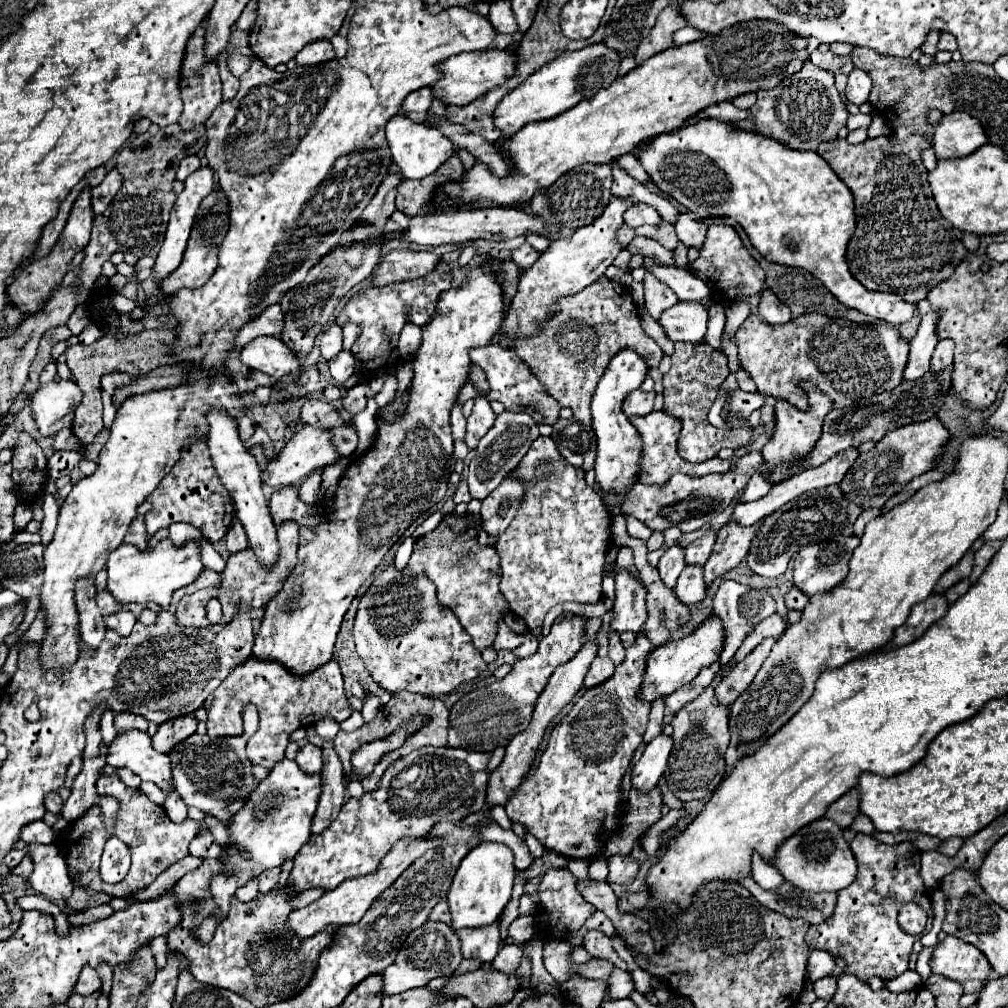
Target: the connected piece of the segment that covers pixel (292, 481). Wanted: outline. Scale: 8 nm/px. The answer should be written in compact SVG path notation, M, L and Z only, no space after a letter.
M305 425L301 431L297 431L285 443L285 447L277 453L277 457L267 463L267 467L261 471L261 479L263 479L263 483L267 483L267 485L271 485L275 489L287 487L287 485L297 485L303 477L307 477L315 469L321 469L321 467L333 463L335 459L339 459L339 455L331 445L329 431L325 431L323 427L307 427Z

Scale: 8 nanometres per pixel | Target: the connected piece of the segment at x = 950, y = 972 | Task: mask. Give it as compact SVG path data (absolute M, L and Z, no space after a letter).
M949 935L933 947L929 965L933 973L949 977L953 981L985 981L993 977L993 969L987 963L987 957L977 947Z

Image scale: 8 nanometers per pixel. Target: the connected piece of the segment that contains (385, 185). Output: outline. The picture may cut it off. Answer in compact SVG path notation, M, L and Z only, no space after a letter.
M389 175L377 189L375 197L371 199L371 203L365 207L361 221L365 223L373 223L377 227L383 227L387 217L391 217L391 213L395 211L395 193L397 193L397 183L399 177L397 175Z

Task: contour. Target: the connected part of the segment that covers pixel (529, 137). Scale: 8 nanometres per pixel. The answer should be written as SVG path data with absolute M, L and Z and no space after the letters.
M753 21L753 23L741 23L737 27L729 27L721 31L721 35L707 35L705 39L693 41L689 45L671 47L663 53L653 55L649 61L641 63L625 77L615 79L609 89L597 91L593 99L581 101L581 105L573 107L573 111L565 111L565 115L559 115L557 119L549 119L549 123L529 123L529 127L523 127L517 135L513 135L513 139L505 139L503 149L513 159L517 169L513 175L499 179L491 175L487 167L475 163L475 167L467 171L461 181L445 183L439 189L439 193L457 197L461 203L483 203L485 207L489 207L491 203L503 207L513 203L523 205L531 201L537 189L547 189L551 183L557 181L559 175L571 171L581 163L609 163L611 159L633 151L645 139L679 129L687 117L713 103L729 101L749 91L773 89L777 83L781 83L783 77L797 73L801 65L809 59L809 55L805 53L805 45L807 45L805 39L789 33L785 27L777 23Z

